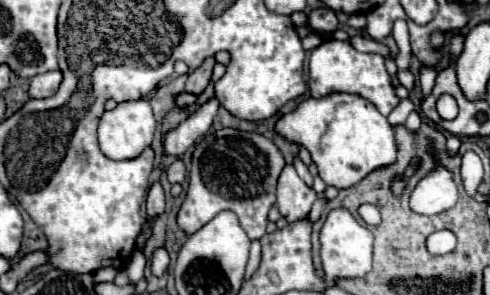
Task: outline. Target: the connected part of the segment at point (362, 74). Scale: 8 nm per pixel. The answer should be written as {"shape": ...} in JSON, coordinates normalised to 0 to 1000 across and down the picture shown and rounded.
{"shape":[[[661,136],[649,163],[637,169],[629,292],[633,292],[637,332],[661,332],[661,325],[686,319],[686,312],[731,319],[731,325],[755,339],[784,393],[792,393],[812,353],[796,251],[784,231],[784,197],[776,183],[727,176],[714,156],[714,142],[698,142],[698,136]]]}

